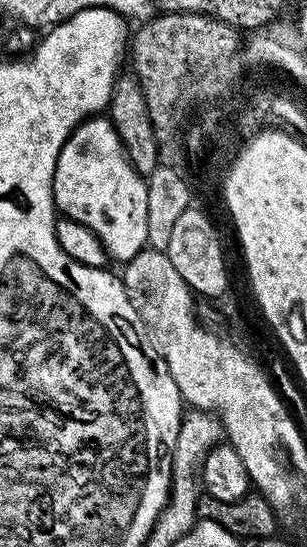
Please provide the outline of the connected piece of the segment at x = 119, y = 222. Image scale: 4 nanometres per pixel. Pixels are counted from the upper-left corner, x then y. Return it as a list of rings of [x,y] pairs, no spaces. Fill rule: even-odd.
[[[108,116],[86,119],[65,140],[53,176],[53,204],[58,214],[83,223],[99,238],[106,254],[127,263],[147,245],[147,181],[133,168],[126,156],[121,137]]]

